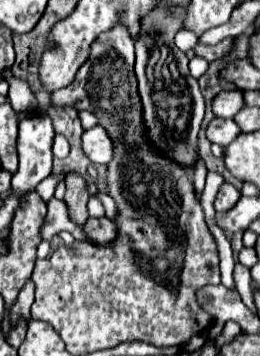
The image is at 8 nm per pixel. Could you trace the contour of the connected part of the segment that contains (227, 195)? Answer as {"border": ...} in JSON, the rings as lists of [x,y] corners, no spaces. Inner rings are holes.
{"border":[[[223,183],[221,189],[219,189],[219,195],[215,199],[215,209],[217,213],[223,213],[223,211],[229,211],[237,201],[239,201],[241,193],[231,185],[231,183]]]}

